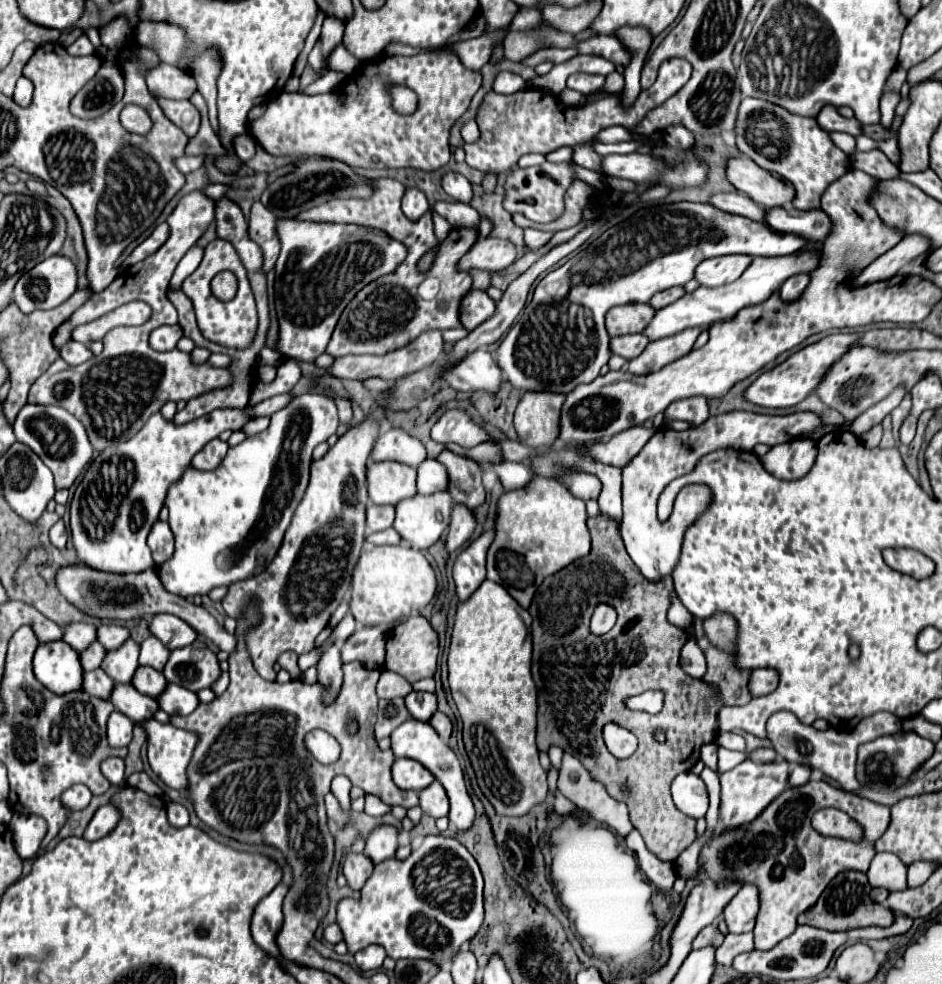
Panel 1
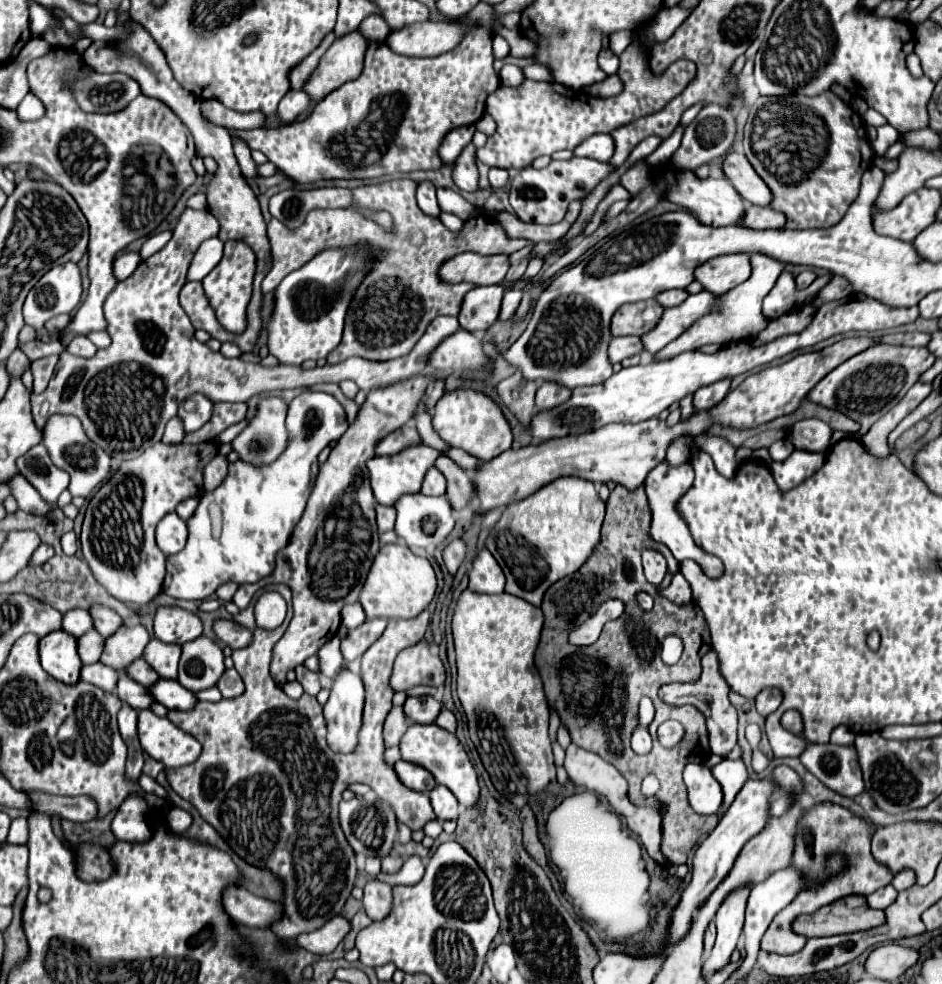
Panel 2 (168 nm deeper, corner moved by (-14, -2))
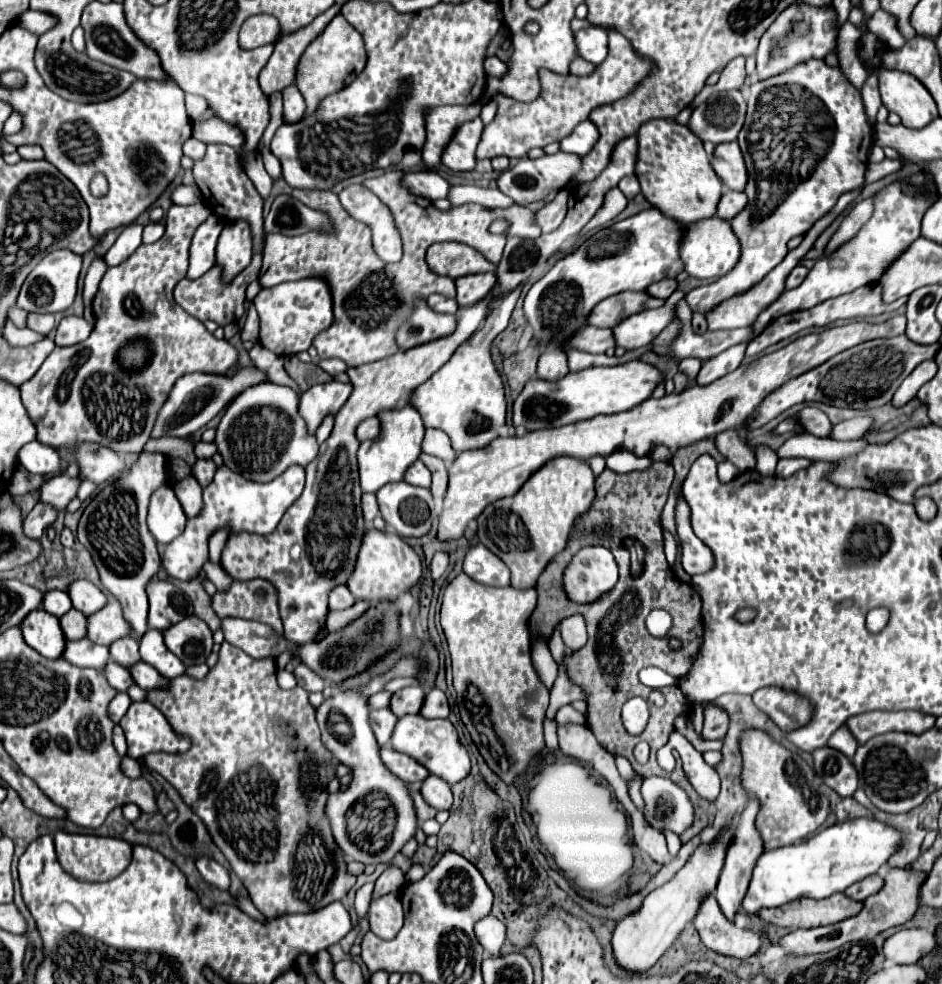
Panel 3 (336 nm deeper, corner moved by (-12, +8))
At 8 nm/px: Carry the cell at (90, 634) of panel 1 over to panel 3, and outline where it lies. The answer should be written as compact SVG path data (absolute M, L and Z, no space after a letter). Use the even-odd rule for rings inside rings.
M49 591L49 593L45 593L43 609L55 617L61 617L61 615L65 615L65 611L71 611L73 605L65 591Z

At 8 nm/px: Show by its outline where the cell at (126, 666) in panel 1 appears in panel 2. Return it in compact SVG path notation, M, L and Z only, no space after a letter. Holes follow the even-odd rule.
M123 623L113 635L105 639L105 649L99 661L117 671L123 671L131 661L135 661L135 657L143 655L143 649L149 639L151 637L143 625Z

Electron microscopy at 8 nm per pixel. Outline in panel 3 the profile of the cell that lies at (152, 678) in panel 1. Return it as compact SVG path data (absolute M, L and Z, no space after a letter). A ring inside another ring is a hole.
M123 637L123 639L117 639L111 647L109 647L109 653L111 653L111 659L123 667L131 667L133 663L139 663L141 657L139 657L139 643L131 637Z

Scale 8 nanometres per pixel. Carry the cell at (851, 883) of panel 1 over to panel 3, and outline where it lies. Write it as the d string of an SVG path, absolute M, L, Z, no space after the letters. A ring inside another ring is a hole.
M843 893L831 895L829 899L795 899L793 903L785 903L785 907L773 907L773 909L763 909L759 911L759 917L779 925L779 927L797 927L797 929L811 929L811 927L821 927L821 925L833 925L843 919L849 919L861 911L861 903L849 899Z

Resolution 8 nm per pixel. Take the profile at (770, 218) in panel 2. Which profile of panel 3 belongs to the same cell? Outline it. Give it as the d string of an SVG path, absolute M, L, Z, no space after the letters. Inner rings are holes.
M725 191L725 195L719 201L717 207L717 215L725 221L731 221L733 215L737 215L737 211L741 211L741 207L745 207L747 203L747 195L739 193L739 191Z

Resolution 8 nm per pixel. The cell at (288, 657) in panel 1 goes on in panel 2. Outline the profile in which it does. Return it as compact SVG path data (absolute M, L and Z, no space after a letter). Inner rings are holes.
M303 665L295 667L295 673L297 673L297 681L303 685L307 695L317 695L321 691L321 683L319 683L319 675L317 673L305 669Z

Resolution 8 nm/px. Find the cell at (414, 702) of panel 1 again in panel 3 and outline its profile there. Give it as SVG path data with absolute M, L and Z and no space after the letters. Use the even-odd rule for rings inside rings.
M419 685L405 687L405 689L397 691L397 693L391 697L391 711L393 711L397 717L409 715L409 713L419 713L425 695L427 695L425 689L419 687Z

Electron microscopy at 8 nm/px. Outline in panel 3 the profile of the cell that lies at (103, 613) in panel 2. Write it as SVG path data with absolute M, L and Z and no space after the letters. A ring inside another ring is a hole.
M75 581L75 583L71 583L67 593L69 593L75 609L85 613L87 617L97 613L97 609L105 607L105 603L107 603L105 593L97 585L93 585L89 581Z

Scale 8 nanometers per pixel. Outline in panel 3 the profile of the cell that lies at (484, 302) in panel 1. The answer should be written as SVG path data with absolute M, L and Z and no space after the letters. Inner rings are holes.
M475 273L475 275L465 275L457 279L457 303L461 307L471 307L473 303L479 303L493 291L497 285L497 275L495 273Z

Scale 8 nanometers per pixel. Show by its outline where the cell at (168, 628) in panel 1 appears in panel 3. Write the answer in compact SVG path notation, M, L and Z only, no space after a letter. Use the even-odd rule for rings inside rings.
M151 581L147 585L149 595L149 627L165 631L173 623L193 615L191 599L169 581Z

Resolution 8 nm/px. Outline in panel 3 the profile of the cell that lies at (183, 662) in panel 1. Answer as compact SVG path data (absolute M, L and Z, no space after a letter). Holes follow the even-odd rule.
M195 615L165 629L163 637L167 649L175 653L185 663L185 667L201 665L211 655L213 633L207 623Z

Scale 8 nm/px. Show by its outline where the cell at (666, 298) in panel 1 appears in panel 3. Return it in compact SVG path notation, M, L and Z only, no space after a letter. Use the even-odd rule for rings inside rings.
M663 279L663 281L657 281L657 283L649 285L647 293L653 295L653 297L659 297L659 299L667 299L675 289L677 289L677 281L675 279Z

